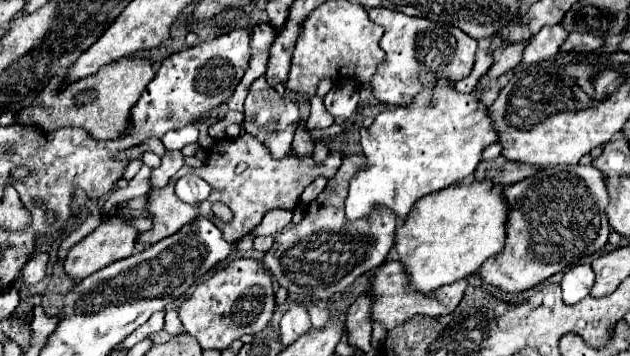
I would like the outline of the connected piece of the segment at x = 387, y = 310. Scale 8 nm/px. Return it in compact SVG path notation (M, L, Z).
M390 260L390 262L382 264L370 280L368 294L374 298L372 308L370 308L370 320L380 322L386 330L392 330L396 326L406 324L414 316L432 316L434 318L434 316L440 316L440 314L450 314L450 310L454 310L458 306L458 302L462 300L464 290L466 290L466 280L454 282L446 288L438 288L438 292L432 292L430 296L410 292L406 288L406 274L404 274L402 264L398 260Z

